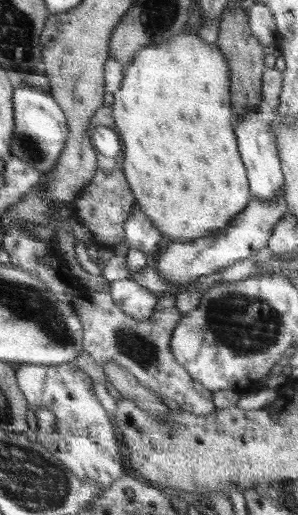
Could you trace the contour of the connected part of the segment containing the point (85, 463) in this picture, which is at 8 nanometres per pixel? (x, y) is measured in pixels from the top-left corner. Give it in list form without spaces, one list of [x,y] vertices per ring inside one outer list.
[[[21,364],[17,371],[17,382],[28,399],[30,418],[34,417],[39,407],[49,407],[56,416],[54,433],[48,436],[34,434],[38,443],[56,454],[70,473],[82,478],[82,481],[92,481],[103,490],[127,475],[116,429],[112,427],[110,417],[100,402],[92,395],[92,377],[78,371],[72,364]]]

